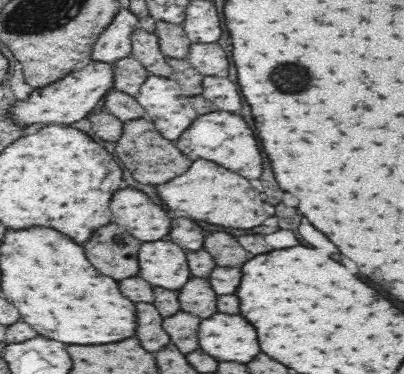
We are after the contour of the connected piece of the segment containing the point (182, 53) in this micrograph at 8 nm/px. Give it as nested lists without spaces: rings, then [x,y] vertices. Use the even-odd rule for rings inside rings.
[[[157,20],[154,33],[158,37],[161,51],[167,58],[175,57],[175,59],[185,59],[187,57],[191,42],[182,24]]]

